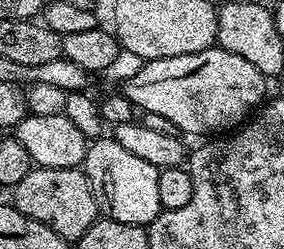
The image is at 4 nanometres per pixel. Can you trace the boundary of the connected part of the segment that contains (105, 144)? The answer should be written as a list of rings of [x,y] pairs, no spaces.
[[[103,135],[91,140],[86,147],[84,172],[94,192],[99,210],[105,216],[116,219],[116,223],[132,223],[149,226],[158,218],[163,207],[160,203],[160,186],[157,185],[158,171],[152,163],[144,163],[140,155],[120,147],[113,136]]]

